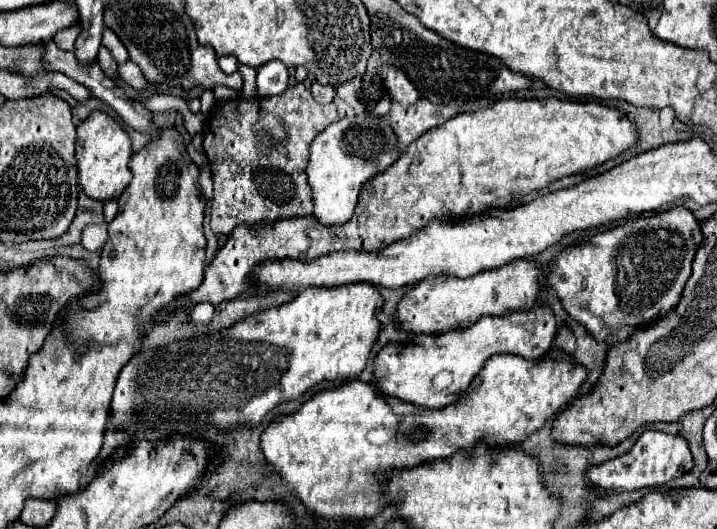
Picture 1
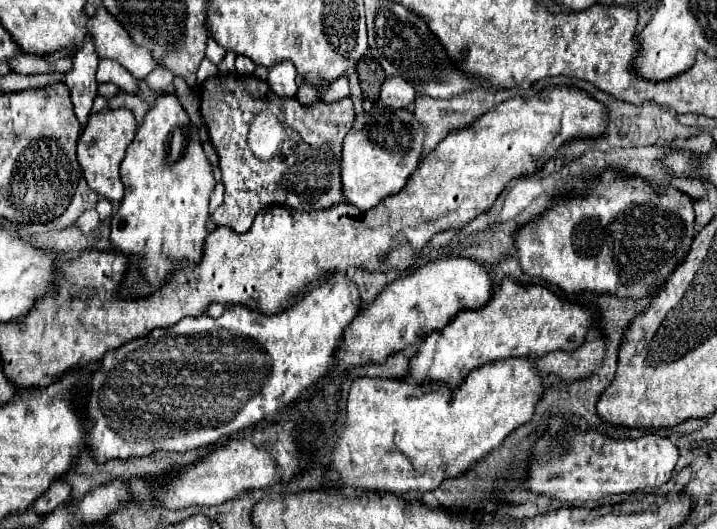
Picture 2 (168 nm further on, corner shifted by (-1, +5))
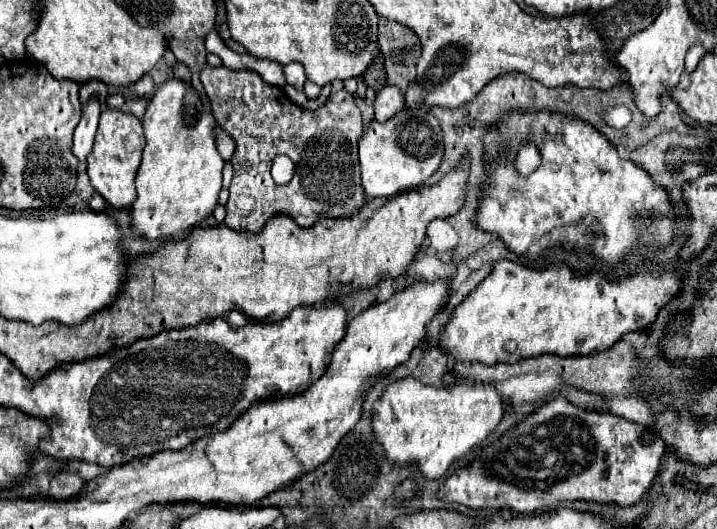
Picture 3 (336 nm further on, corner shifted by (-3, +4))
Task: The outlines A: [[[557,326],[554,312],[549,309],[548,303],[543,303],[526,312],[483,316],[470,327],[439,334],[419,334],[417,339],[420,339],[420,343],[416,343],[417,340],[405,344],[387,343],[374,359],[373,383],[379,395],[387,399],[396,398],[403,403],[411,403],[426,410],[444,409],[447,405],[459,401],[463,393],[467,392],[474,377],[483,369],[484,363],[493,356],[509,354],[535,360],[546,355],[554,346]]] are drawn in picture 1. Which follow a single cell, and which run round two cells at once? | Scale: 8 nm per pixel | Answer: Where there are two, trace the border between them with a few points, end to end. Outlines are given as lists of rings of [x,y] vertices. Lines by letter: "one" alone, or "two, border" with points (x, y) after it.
A: one

